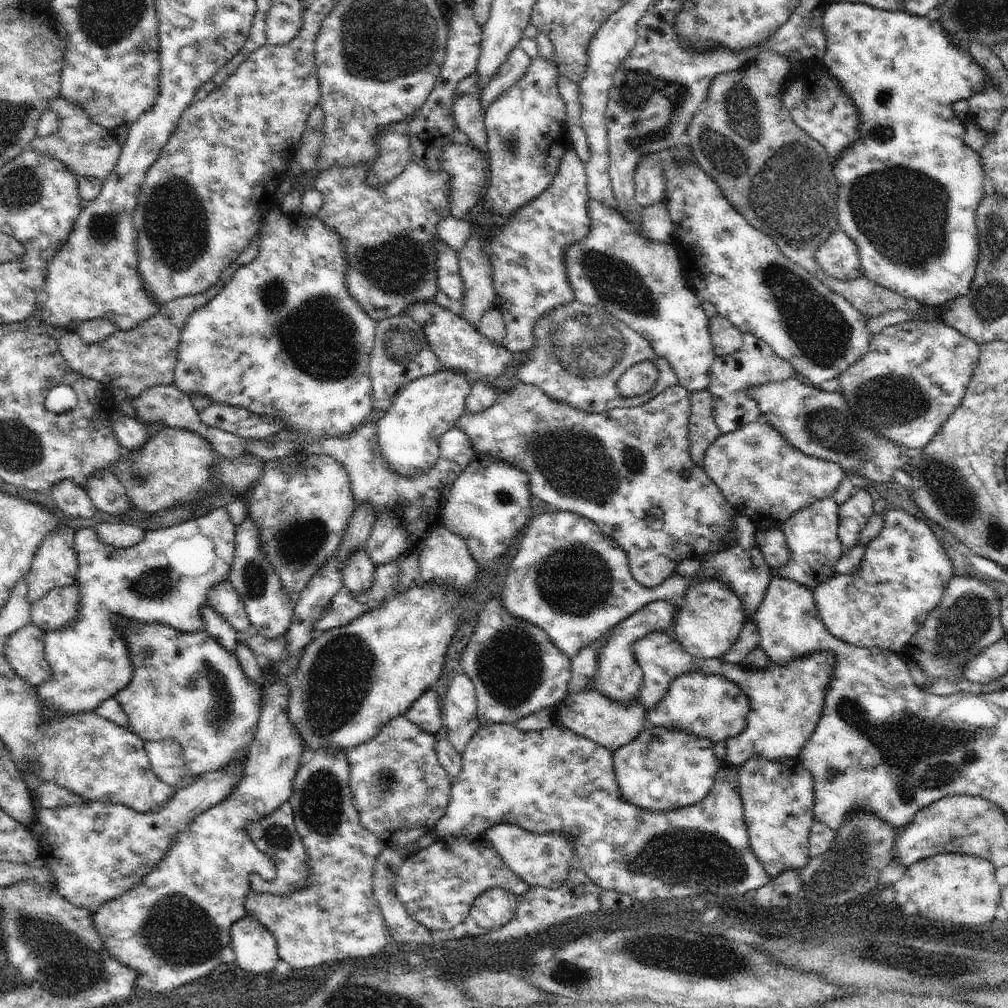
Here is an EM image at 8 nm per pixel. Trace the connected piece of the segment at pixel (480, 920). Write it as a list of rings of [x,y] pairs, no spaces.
[[[486,889],[472,901],[469,915],[476,920],[478,926],[496,930],[514,916],[517,902],[517,896],[508,889]]]

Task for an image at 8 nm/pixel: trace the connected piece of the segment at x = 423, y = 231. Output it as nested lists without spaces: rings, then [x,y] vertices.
[[[413,160],[411,163],[408,163],[408,166],[400,173],[399,177],[392,179],[392,182],[389,182],[385,187],[381,187],[380,190],[376,190],[375,187],[372,188],[367,185],[367,172],[369,170],[370,169],[365,170],[363,164],[354,164],[349,167],[332,167],[330,170],[322,171],[313,180],[312,188],[318,189],[323,194],[323,203],[316,215],[322,219],[322,222],[325,222],[326,225],[332,228],[332,230],[341,234],[349,266],[349,271],[347,272],[349,293],[361,304],[361,308],[365,310],[365,313],[368,313],[369,317],[372,317],[374,321],[379,322],[382,319],[403,314],[403,310],[407,309],[408,305],[422,301],[432,301],[439,291],[439,288],[437,287],[437,254],[435,253],[435,244],[442,240],[436,233],[436,225],[439,220],[449,216],[449,198],[447,197],[447,194],[449,193],[448,183],[450,177],[444,170],[440,173],[430,173],[427,168],[424,168]]]

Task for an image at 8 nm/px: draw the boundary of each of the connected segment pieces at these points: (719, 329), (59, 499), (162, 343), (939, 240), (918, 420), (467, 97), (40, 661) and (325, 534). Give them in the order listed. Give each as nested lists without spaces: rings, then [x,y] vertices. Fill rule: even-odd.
[[[720,313],[709,320],[709,333],[713,349],[718,357],[734,354],[743,343],[743,334]]]
[[[72,480],[60,481],[51,486],[50,494],[56,504],[56,512],[64,518],[92,518],[97,508],[84,487]]]
[[[257,232],[244,252],[222,271],[219,281],[204,294],[170,301],[160,306],[154,316],[130,330],[117,330],[112,336],[92,344],[86,344],[77,331],[66,333],[57,341],[65,361],[82,376],[101,382],[109,390],[123,388],[130,399],[138,397],[143,390],[151,389],[153,386],[172,385],[175,381],[175,364],[181,332],[191,314],[209,303],[233,279],[241,266],[256,260],[260,250],[260,240],[261,236]]]
[[[837,2],[830,3],[822,19],[826,37],[826,54],[821,62],[824,68],[838,83],[843,92],[851,99],[859,114],[858,139],[832,161],[833,175],[839,185],[838,207],[839,228],[854,242],[859,254],[860,264],[866,278],[889,288],[903,297],[916,299],[925,307],[937,308],[946,302],[968,294],[975,277],[980,254],[980,240],[975,223],[975,214],[982,200],[984,169],[979,151],[966,144],[966,123],[959,121],[952,111],[958,100],[969,100],[985,90],[989,84],[989,76],[970,54],[968,48],[961,47],[953,41],[950,34],[934,17],[912,15],[904,11],[885,11],[864,3]]]
[[[940,320],[886,327],[871,337],[868,352],[838,377],[839,393],[847,404],[841,414],[902,446],[902,452],[918,450],[932,440],[964,398],[980,353],[976,341]]]
[[[463,94],[453,102],[453,112],[458,130],[469,136],[473,147],[484,153],[487,150],[487,130],[485,127],[485,112],[481,105],[479,94]]]
[[[31,622],[12,634],[5,646],[6,660],[23,682],[33,689],[53,678],[45,657],[44,637],[45,632]]]
[[[296,453],[265,462],[262,478],[251,490],[249,515],[260,526],[262,550],[291,597],[297,598],[324,561],[337,553],[357,507],[352,485],[344,463],[332,455]]]

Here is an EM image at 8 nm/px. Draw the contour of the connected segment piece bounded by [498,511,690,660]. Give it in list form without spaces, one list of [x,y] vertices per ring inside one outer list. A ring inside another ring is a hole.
[[[570,511],[533,516],[516,543],[508,565],[507,577],[498,594],[507,613],[539,626],[570,660],[647,604],[665,600],[678,606],[690,583],[674,572],[658,588],[645,589],[629,571],[626,551],[613,538],[606,536],[594,522]]]

